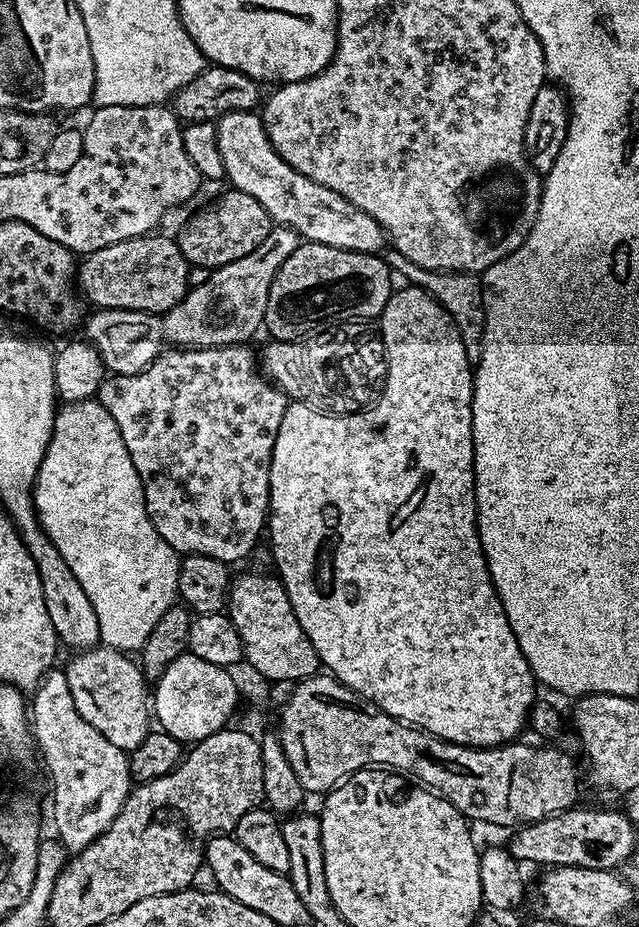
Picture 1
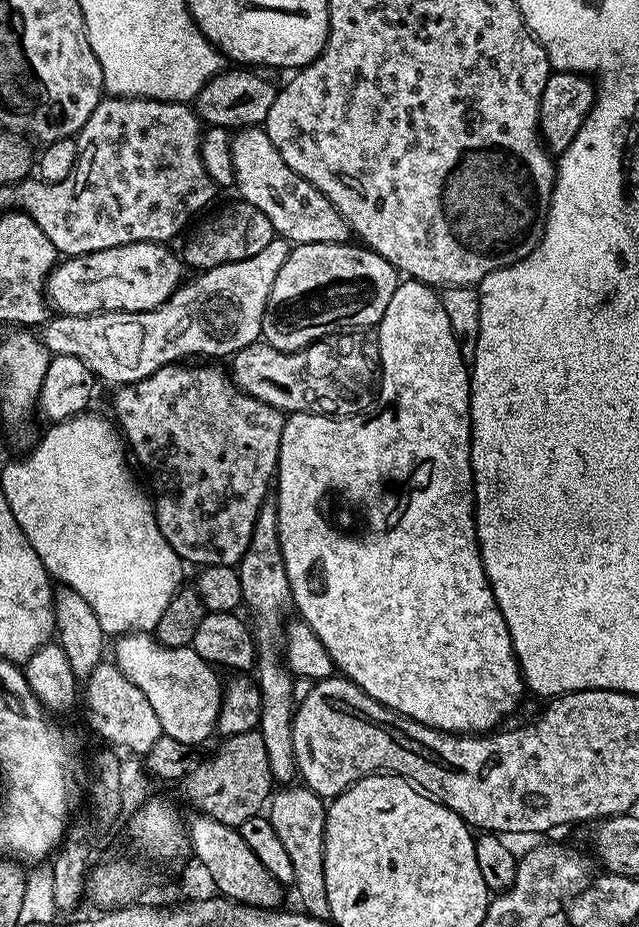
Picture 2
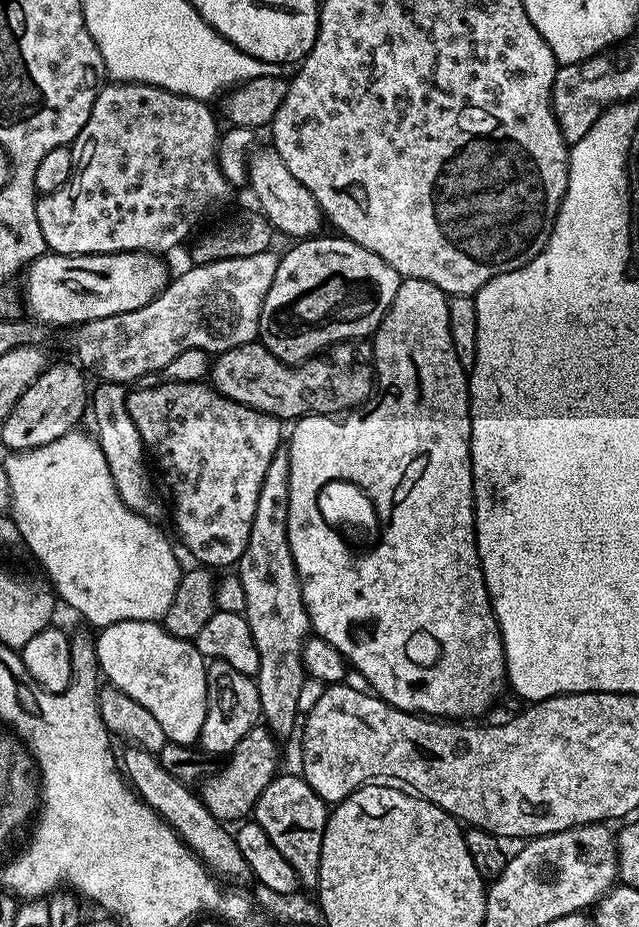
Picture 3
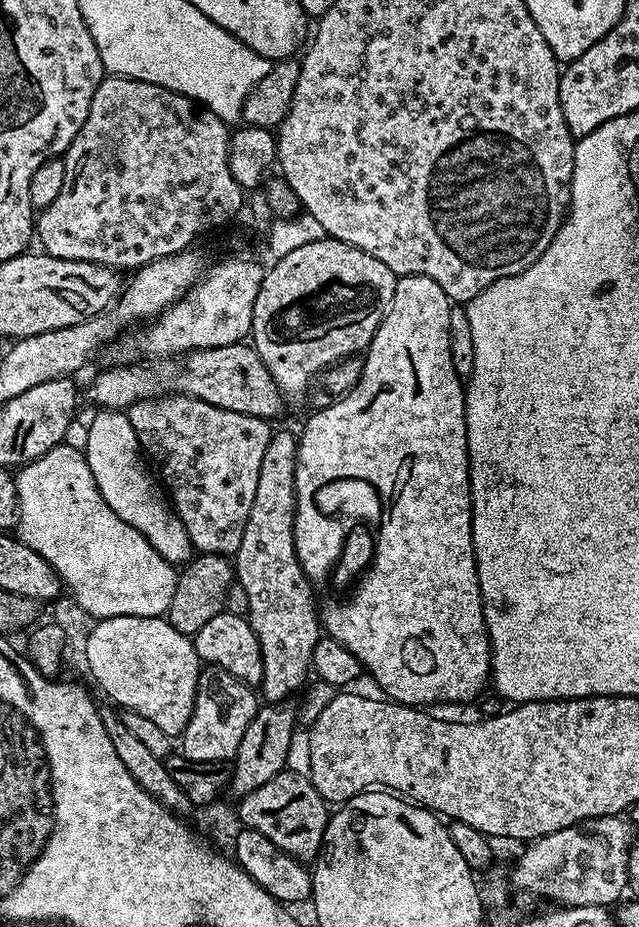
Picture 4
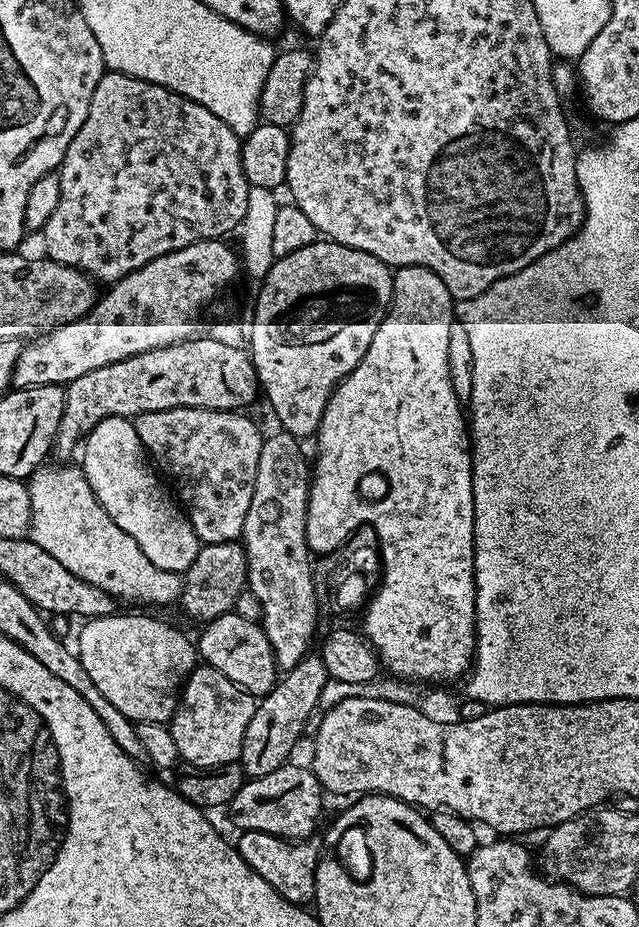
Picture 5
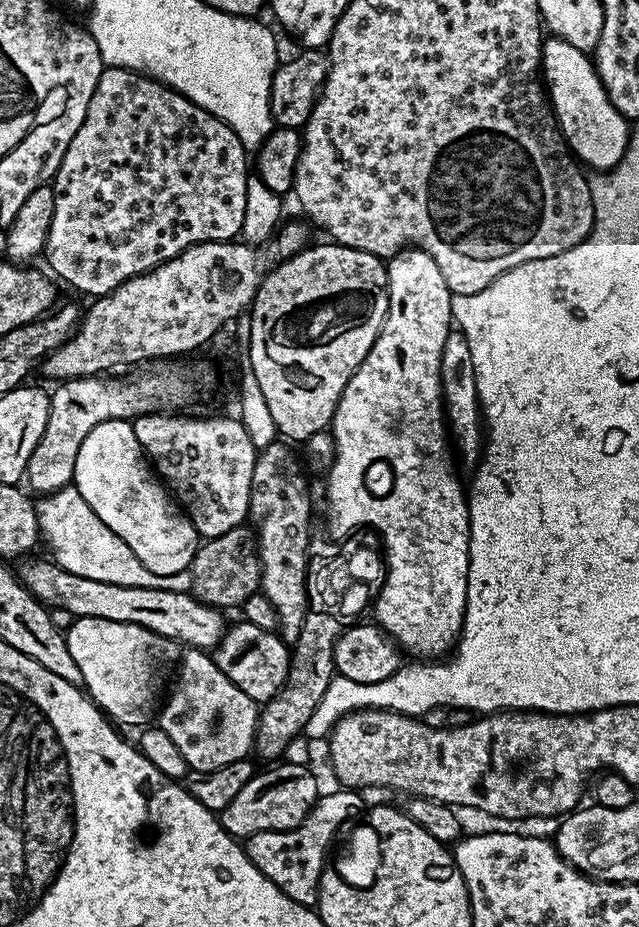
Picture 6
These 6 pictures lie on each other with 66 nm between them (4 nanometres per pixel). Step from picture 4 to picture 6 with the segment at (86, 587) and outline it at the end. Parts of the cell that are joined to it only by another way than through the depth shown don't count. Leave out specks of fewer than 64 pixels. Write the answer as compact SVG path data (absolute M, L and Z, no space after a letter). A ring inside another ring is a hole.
M75 486L49 492L41 500L44 501L39 501L38 515L43 539L48 539L49 546L53 548L51 559L70 574L82 574L82 578L94 578L114 586L142 586L175 592L188 592L191 589L191 571L159 576L146 570L146 566L138 562L134 550L130 550L130 546L126 546L126 542L122 542L122 538L118 538L118 534L114 534L114 530L110 530L110 526L106 526L106 522L102 522L94 510L90 510L90 506L86 506L86 498L78 494Z

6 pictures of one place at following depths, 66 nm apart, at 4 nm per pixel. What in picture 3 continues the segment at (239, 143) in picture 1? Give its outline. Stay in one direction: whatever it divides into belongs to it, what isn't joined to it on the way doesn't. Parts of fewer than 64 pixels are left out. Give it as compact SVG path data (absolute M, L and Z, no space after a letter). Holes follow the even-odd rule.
M271 146L257 147L248 157L247 187L256 195L255 207L269 221L277 233L285 232L292 238L311 238L321 231L322 213L314 194L286 170L286 162Z

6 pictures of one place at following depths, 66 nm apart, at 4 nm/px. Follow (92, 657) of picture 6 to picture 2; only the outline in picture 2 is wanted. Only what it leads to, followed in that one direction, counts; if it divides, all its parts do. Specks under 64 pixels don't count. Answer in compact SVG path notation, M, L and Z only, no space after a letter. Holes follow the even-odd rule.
M146 632L127 633L115 644L114 663L138 690L142 690L142 694L146 694L146 702L154 706L164 735L200 746L208 735L216 732L222 680L216 677L217 669L213 665L206 663L191 646L161 648L160 643Z

